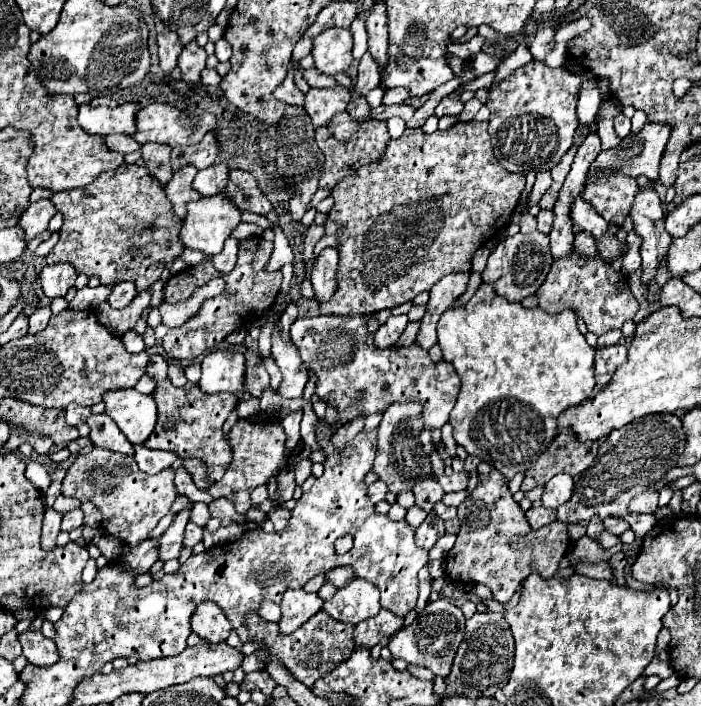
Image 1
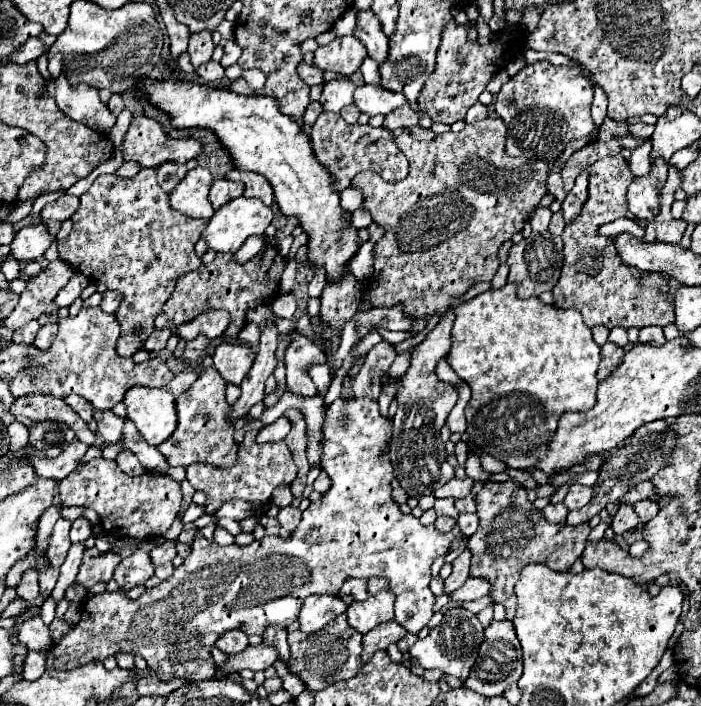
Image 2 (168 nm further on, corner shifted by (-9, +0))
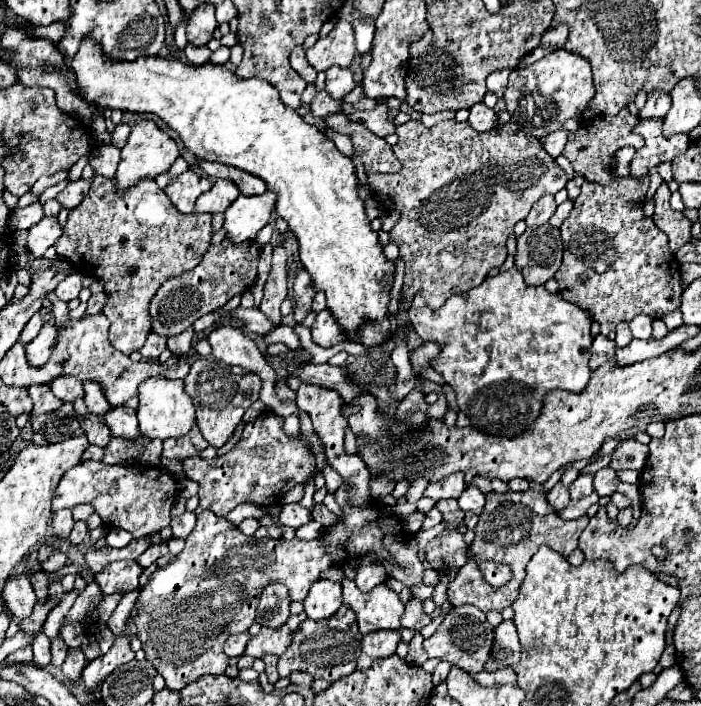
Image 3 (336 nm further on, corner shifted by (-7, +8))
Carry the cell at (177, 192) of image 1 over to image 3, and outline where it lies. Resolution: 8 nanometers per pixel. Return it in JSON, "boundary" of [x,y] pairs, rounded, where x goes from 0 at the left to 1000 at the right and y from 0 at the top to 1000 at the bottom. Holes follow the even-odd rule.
{"boundary":[[[277,242],[260,245],[251,256],[245,256],[234,271],[240,273],[243,285],[251,290],[257,302],[274,302],[280,282],[294,273],[302,265],[302,259],[294,251],[285,251]]]}

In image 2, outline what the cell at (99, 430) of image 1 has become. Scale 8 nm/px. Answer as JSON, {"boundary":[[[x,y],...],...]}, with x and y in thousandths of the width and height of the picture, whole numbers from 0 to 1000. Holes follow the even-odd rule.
{"boundary":[[[134,579],[131,591],[140,599],[140,616],[148,622],[151,630],[160,630],[160,627],[171,625],[174,605],[177,605],[180,593],[165,591],[160,582],[140,582],[140,579]]]}

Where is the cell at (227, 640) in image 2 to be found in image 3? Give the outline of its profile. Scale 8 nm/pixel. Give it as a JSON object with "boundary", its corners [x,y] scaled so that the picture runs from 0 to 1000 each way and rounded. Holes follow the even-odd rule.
{"boundary":[[[345,897],[345,899],[331,899],[322,911],[320,911],[320,925],[325,931],[340,931],[340,928],[348,928],[348,916],[357,905],[357,897]]]}

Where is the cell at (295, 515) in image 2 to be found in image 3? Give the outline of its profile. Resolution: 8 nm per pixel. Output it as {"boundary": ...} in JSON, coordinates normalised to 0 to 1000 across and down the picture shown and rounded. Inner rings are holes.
{"boundary":[[[408,712],[402,718],[402,727],[399,727],[399,738],[408,744],[408,746],[428,746],[434,741],[439,741],[445,732],[442,732],[442,724],[437,718],[431,718],[428,712]]]}

